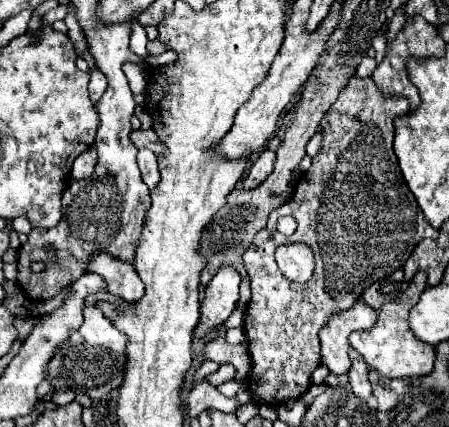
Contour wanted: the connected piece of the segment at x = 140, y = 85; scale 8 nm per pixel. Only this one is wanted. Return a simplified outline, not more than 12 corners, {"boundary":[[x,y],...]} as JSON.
{"boundary":[[127,62],[123,71],[134,95],[144,93],[148,76],[138,65]]}

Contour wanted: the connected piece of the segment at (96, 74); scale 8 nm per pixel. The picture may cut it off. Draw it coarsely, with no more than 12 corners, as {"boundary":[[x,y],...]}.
{"boundary":[[91,68],[89,98],[93,102],[105,94],[107,78]]}

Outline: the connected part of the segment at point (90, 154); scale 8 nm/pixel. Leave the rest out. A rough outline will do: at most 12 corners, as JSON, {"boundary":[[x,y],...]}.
{"boundary":[[95,148],[73,162],[71,178],[93,176],[97,164]]}

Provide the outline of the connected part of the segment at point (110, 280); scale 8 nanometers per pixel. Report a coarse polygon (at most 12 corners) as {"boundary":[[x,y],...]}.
{"boundary":[[93,254],[85,272],[127,302],[143,296],[143,280],[127,262]]}

